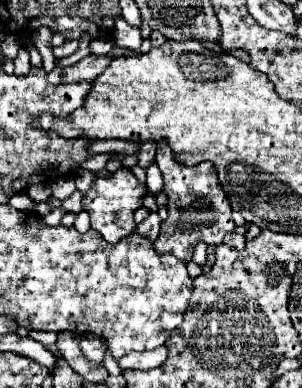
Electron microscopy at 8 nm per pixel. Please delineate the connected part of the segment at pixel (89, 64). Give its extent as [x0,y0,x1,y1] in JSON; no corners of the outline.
[62,55,112,83]

